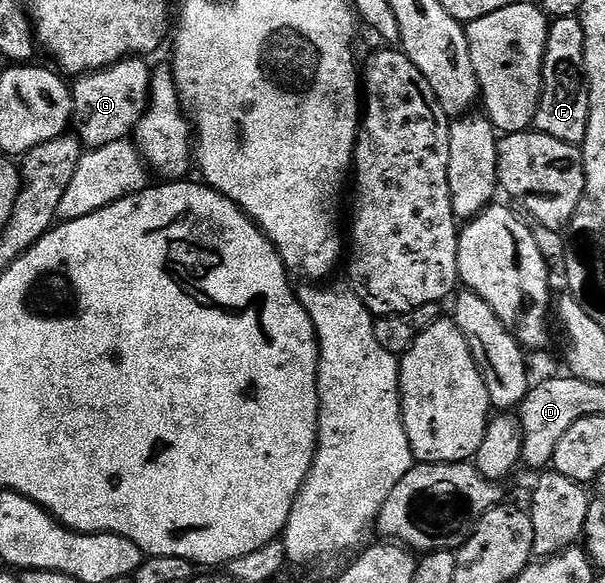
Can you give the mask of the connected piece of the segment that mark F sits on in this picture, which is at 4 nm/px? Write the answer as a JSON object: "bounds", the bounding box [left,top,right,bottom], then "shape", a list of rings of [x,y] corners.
{"bounds":[532,16,589,146],"shape":[[[580,16],[558,17],[550,24],[547,47],[541,64],[541,98],[532,128],[568,145],[581,146],[589,122],[589,91],[583,80],[585,36]]]}

